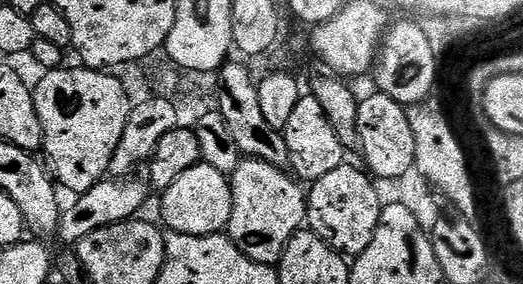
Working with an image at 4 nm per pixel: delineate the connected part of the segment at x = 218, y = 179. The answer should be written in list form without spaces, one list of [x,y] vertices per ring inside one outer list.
[[[203,162],[190,166],[190,170],[179,176],[174,186],[167,188],[159,199],[160,216],[165,224],[163,227],[171,233],[215,236],[223,233],[230,222],[232,185],[229,177]]]

